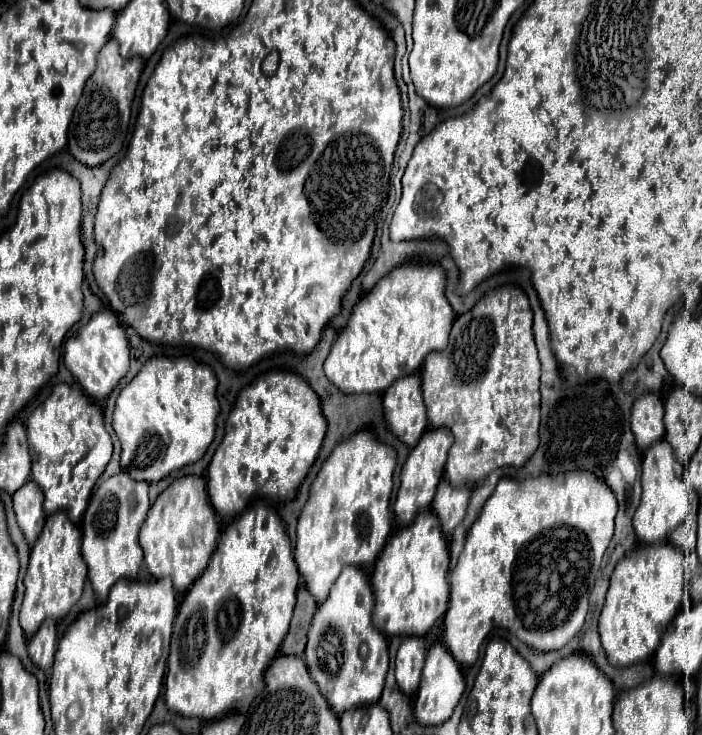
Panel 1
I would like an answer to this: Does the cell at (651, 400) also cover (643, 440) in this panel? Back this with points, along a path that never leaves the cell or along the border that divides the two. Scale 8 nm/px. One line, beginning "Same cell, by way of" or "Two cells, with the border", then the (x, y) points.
Same cell, by way of (634, 421)

